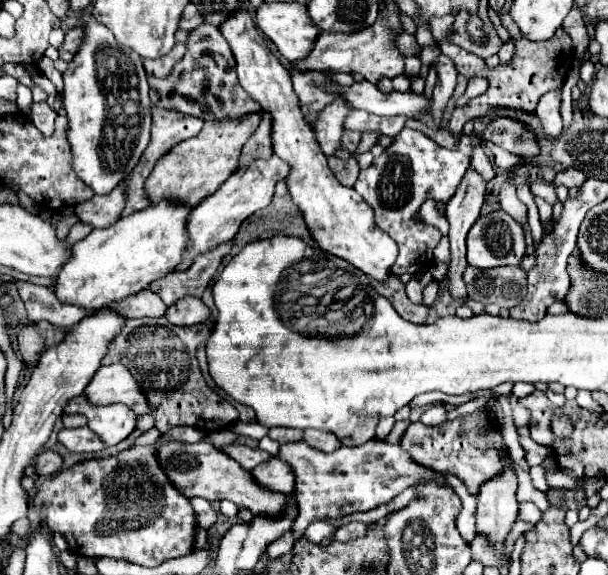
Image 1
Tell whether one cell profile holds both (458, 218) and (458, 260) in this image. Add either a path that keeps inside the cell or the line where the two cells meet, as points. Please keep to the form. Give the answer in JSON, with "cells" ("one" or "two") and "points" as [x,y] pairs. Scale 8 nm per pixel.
{"cells":"one","points":[[456,253]]}

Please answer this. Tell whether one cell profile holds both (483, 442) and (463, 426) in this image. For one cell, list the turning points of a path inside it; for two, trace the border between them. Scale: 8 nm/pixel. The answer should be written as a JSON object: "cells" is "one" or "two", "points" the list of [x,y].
{"cells":"one","points":[[471,436]]}

